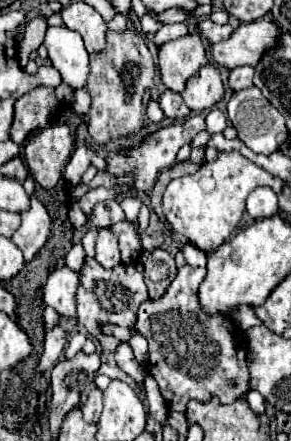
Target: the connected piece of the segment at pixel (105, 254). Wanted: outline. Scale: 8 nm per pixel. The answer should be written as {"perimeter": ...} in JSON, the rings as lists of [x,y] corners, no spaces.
{"perimeter":[[[101,228],[101,230],[99,230],[97,248],[95,248],[95,250],[97,250],[95,260],[97,260],[103,268],[115,268],[117,264],[121,264],[117,236],[113,234],[111,228]]]}

